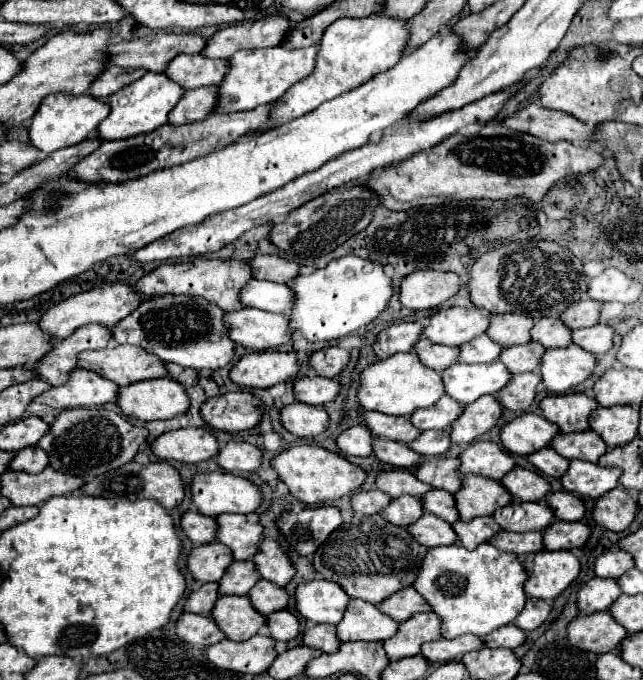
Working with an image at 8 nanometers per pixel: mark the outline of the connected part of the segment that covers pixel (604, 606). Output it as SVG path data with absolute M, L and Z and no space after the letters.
M595 577L587 585L583 585L577 593L577 605L581 613L595 613L595 611L607 611L615 599L621 597L621 587L617 585L617 579L601 579Z

